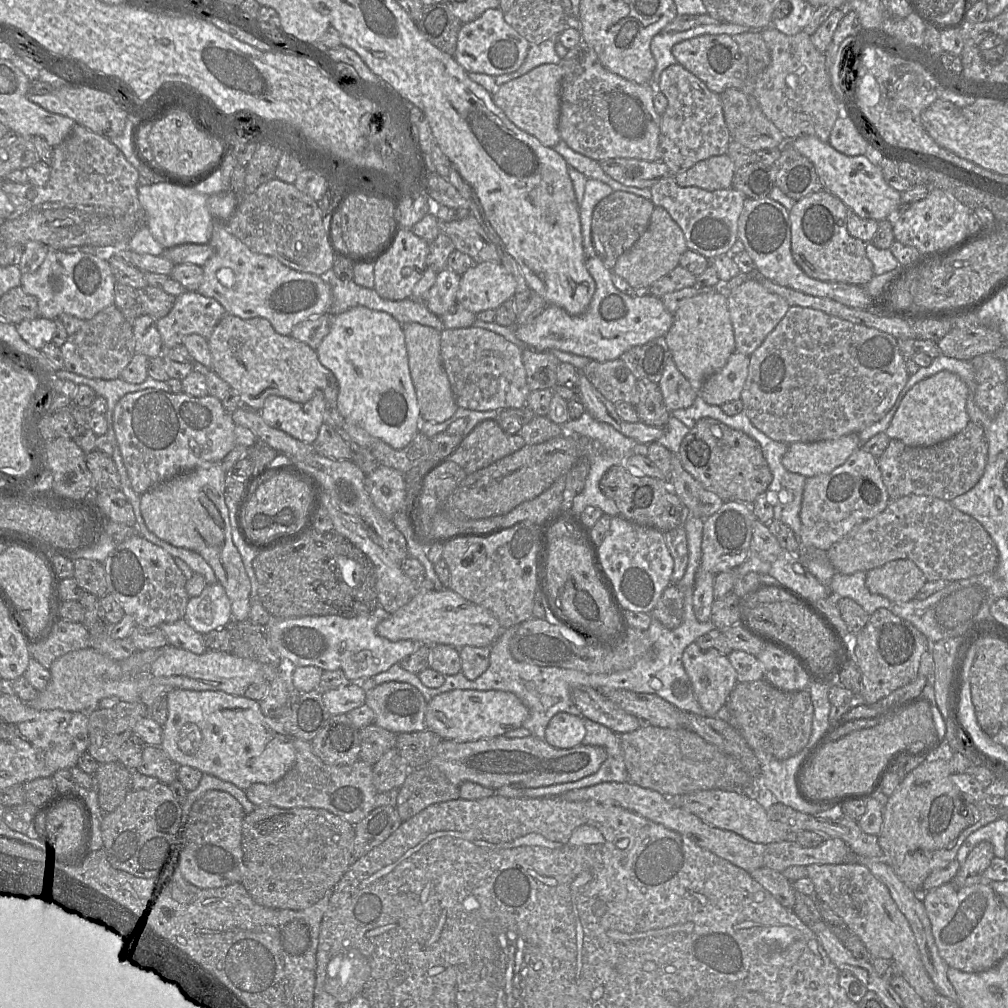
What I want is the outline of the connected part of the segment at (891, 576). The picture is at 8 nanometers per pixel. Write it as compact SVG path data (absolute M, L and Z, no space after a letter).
M897 559L866 573L866 587L872 594L888 598L892 603L914 599L927 582L923 572L908 559Z

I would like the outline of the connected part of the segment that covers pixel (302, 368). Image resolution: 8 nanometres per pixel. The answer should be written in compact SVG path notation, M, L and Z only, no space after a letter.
M225 314L208 339L208 346L212 370L238 392L243 406L261 411L270 395L305 403L316 392L323 392L328 403L337 401L338 381L332 371L321 364L316 351L291 336L278 334L265 318L242 319Z

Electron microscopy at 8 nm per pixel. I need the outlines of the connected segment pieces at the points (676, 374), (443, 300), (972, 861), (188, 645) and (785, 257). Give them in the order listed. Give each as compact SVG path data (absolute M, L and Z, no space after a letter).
M672 357L667 361L658 385L664 404L670 412L689 408L699 395L699 390L693 388L677 369Z
M445 267L437 273L434 285L428 291L425 305L434 315L441 317L457 303L461 275Z
M988 841L980 842L970 851L966 860L960 864L958 872L950 883L959 888L979 883L983 872L993 858L992 844Z
M184 618L174 623L162 623L158 627L165 634L168 645L194 654L203 654L207 651L203 635L191 628Z
M746 198L743 209L738 219L738 240L744 244L745 251L749 254L755 264L757 275L767 278L781 286L785 286L808 295L828 298L851 308L869 308L871 296L863 287L843 282L827 282L808 276L795 262L791 252L791 224L789 211L780 203L769 198L751 199Z

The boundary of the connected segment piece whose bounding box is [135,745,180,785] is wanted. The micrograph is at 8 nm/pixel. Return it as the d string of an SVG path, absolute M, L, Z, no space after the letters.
M145 745L142 760L135 771L156 777L159 782L170 785L178 780L179 766L161 749L160 746Z

